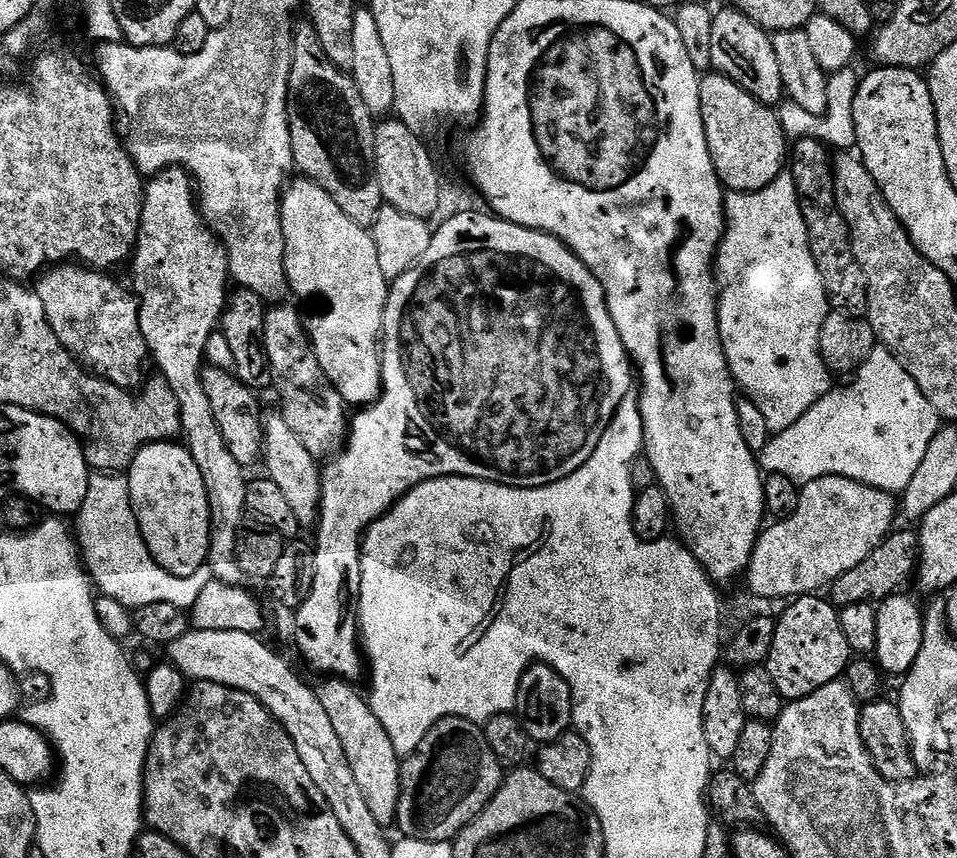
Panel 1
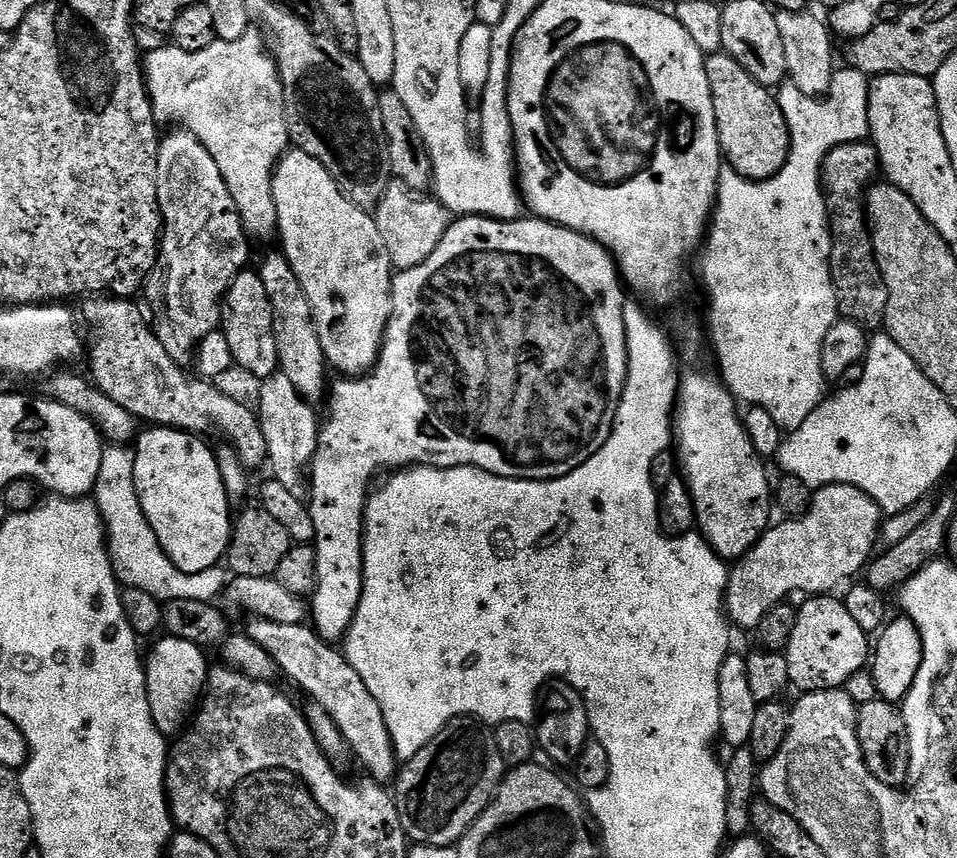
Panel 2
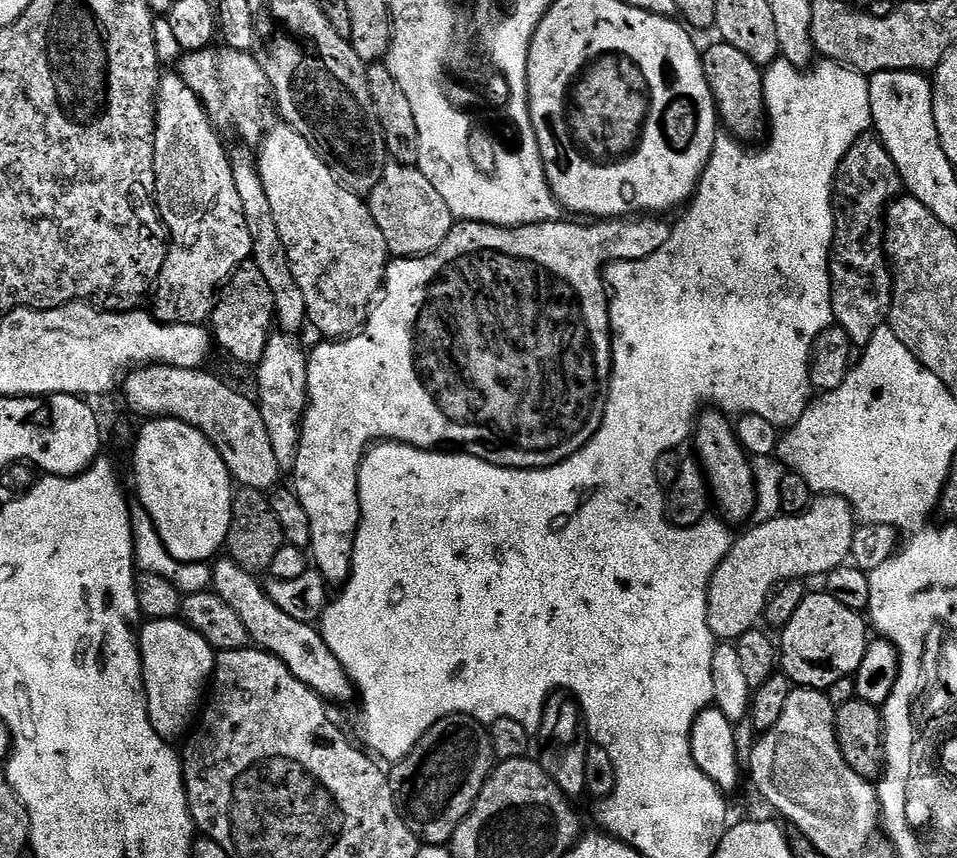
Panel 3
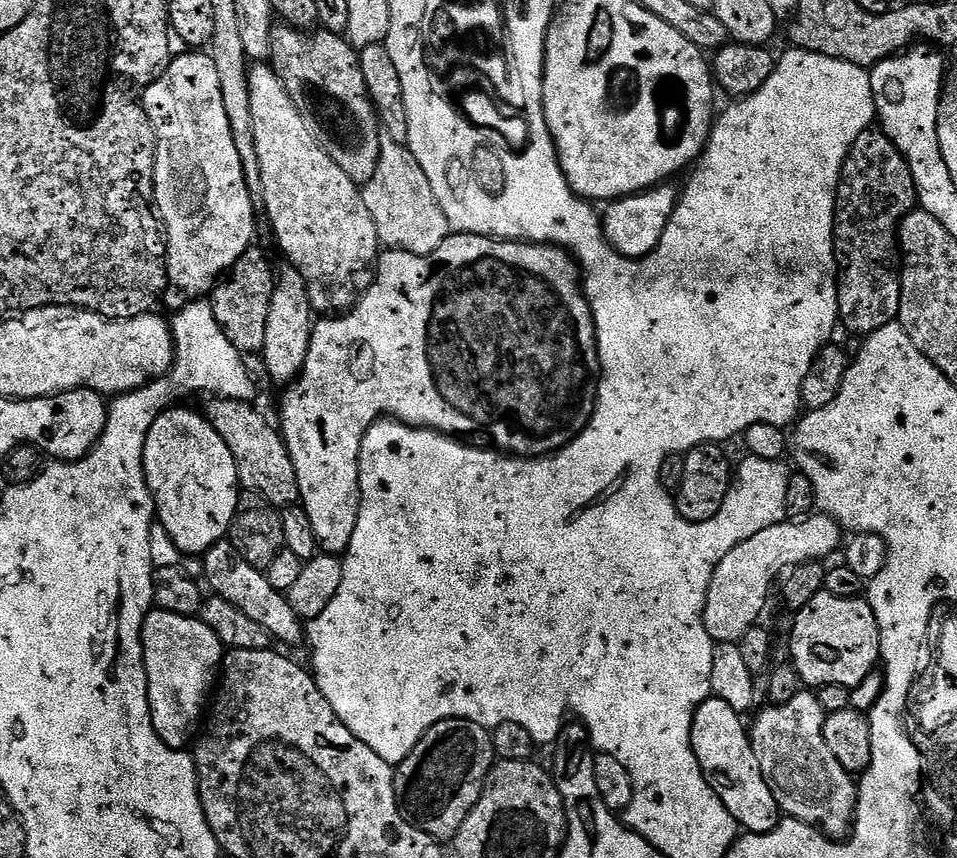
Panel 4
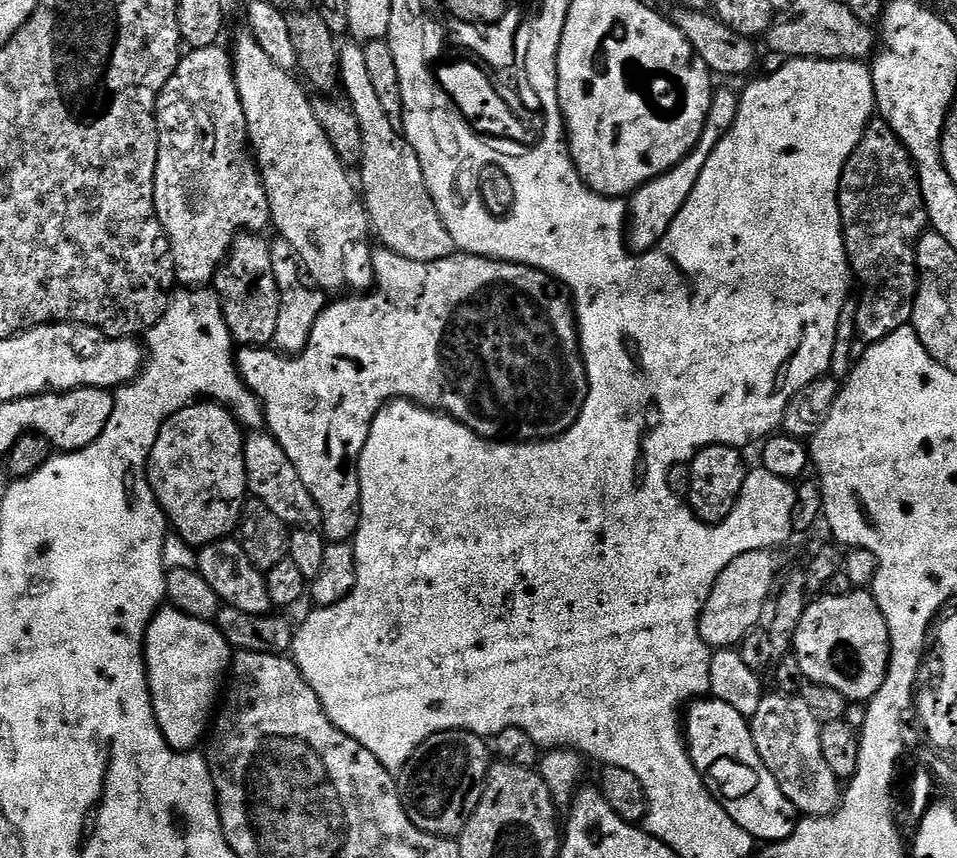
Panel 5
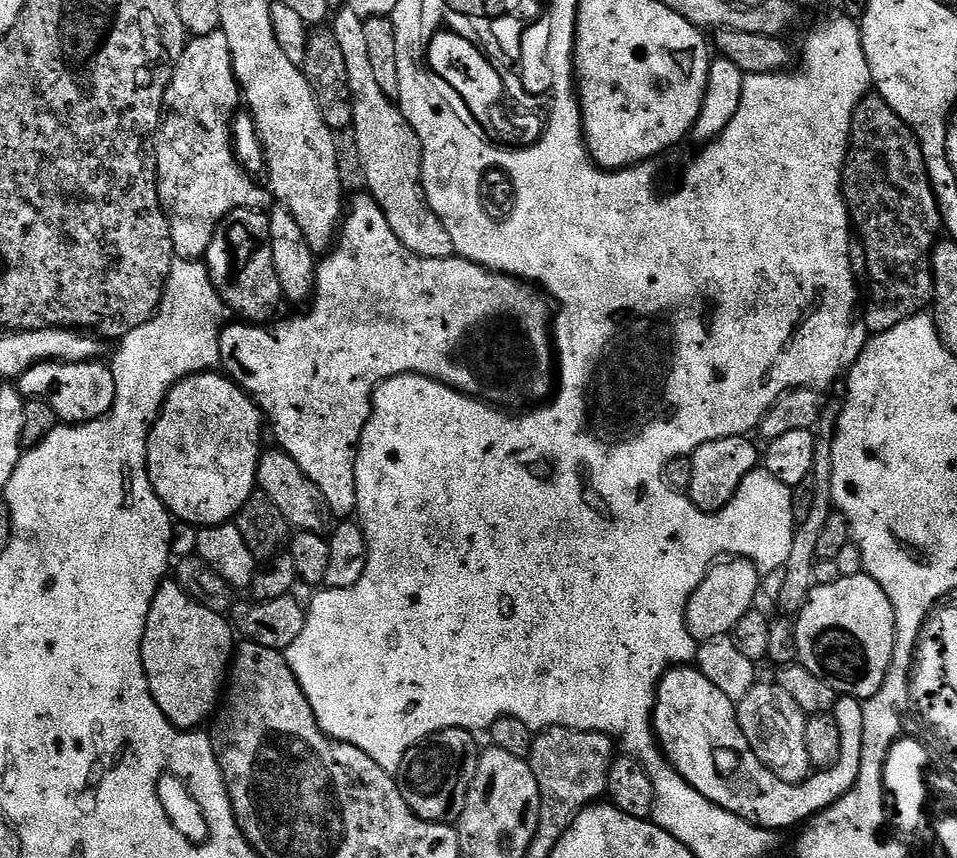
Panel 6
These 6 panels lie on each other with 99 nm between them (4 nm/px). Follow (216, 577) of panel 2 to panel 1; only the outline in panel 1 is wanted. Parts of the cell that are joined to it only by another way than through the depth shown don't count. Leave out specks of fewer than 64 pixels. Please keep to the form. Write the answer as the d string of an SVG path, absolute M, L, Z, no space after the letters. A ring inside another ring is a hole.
M100 470L89 475L86 502L82 502L74 516L74 535L91 583L95 587L97 584L103 595L122 602L122 606L129 610L150 606L150 602L170 602L179 608L191 610L202 590L206 590L214 578L211 568L207 566L199 568L192 576L175 576L154 562L142 538L138 518L134 518L128 477L112 470Z

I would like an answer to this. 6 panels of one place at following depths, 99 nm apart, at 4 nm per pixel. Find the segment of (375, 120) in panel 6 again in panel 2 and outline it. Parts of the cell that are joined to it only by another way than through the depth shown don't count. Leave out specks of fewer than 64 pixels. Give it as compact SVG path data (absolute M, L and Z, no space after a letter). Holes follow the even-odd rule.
M399 182L389 183L384 197L374 209L374 219L390 254L392 267L396 270L413 268L426 262L426 258L434 254L438 242L442 242L450 223L449 213L439 200L414 192Z

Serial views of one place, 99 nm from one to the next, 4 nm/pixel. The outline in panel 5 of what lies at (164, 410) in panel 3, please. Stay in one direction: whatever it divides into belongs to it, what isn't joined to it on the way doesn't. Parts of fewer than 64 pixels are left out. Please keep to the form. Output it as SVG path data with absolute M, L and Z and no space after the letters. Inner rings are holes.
M256 430L245 439L244 465L248 471L249 493L266 506L270 506L270 510L274 510L274 514L278 514L284 524L296 528L321 527L318 502L314 502L310 490L306 490L306 482L302 482L298 470L294 470L294 462L290 462L286 450L282 450L271 432Z

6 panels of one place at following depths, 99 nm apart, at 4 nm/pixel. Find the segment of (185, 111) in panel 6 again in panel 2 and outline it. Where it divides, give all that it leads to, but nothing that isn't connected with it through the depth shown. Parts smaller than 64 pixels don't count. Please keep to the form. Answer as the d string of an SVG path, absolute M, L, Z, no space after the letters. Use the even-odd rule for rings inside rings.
M172 131L160 142L156 185L163 234L142 296L146 298L150 327L158 342L166 346L166 354L176 364L184 366L202 338L219 329L224 296L232 287L232 280L247 265L244 263L248 260L250 240L210 150L191 133Z

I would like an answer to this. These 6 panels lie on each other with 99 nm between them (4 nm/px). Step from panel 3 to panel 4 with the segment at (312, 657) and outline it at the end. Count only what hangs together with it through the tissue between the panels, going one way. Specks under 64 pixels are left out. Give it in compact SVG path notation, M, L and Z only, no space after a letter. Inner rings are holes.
M222 539L202 557L202 580L205 585L212 587L211 591L226 602L238 606L242 614L254 618L269 634L273 641L284 644L296 644L305 639L306 628L300 616L289 602L285 593L274 590L270 586L267 575L261 569L250 566L238 554L238 550L227 539ZM204 563L204 564L203 564ZM204 572L204 576L203 576ZM208 583L208 584L207 584Z

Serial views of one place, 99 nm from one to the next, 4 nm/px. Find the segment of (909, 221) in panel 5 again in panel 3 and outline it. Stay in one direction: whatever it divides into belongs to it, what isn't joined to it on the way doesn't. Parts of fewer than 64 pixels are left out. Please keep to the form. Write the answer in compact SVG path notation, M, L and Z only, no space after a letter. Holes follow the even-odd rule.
M865 134L854 142L854 146L850 146L850 150L846 150L846 154L842 158L842 162L836 171L836 182L832 190L832 217L836 223L834 230L834 238L832 239L832 255L828 258L828 268L837 277L845 276L844 284L848 288L840 288L840 286L832 289L832 315L839 321L838 327L846 330L846 334L852 339L853 345L863 346L870 342L870 338L877 332L880 327L888 319L888 311L892 308L892 273L890 271L890 261L884 251L884 229L886 227L886 213L888 205L901 195L902 185L900 183L900 175L894 166L894 162L890 158L890 154L886 150L886 146L880 141L880 137L875 134Z

